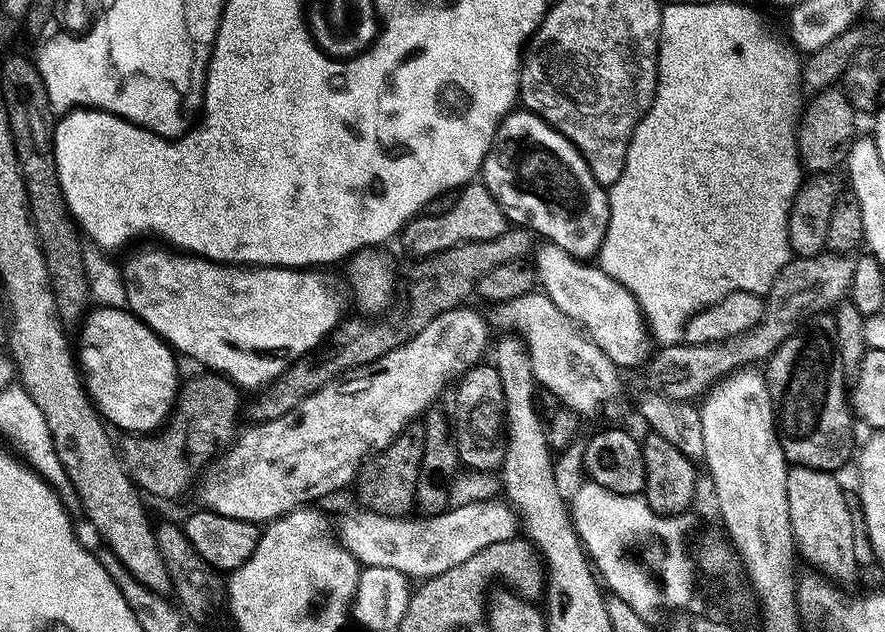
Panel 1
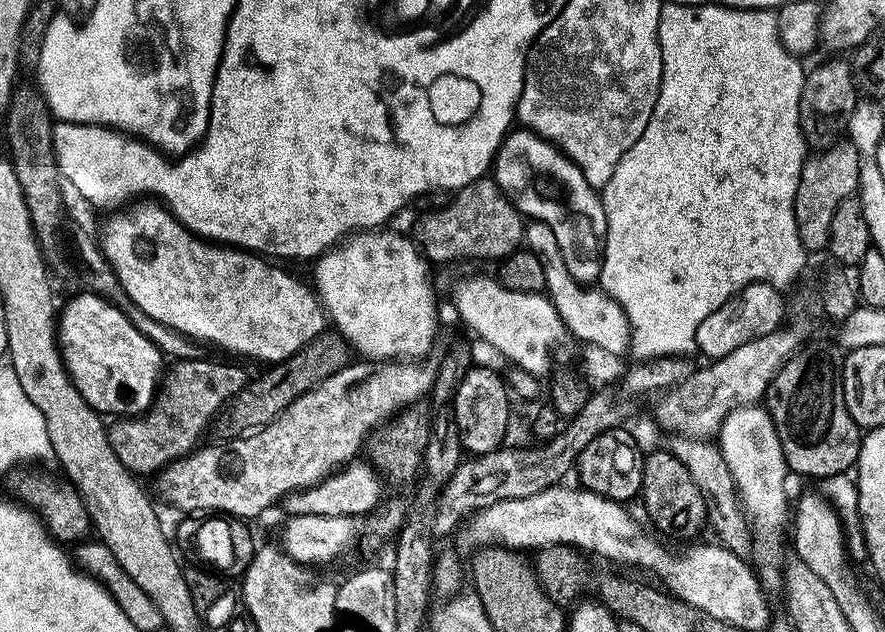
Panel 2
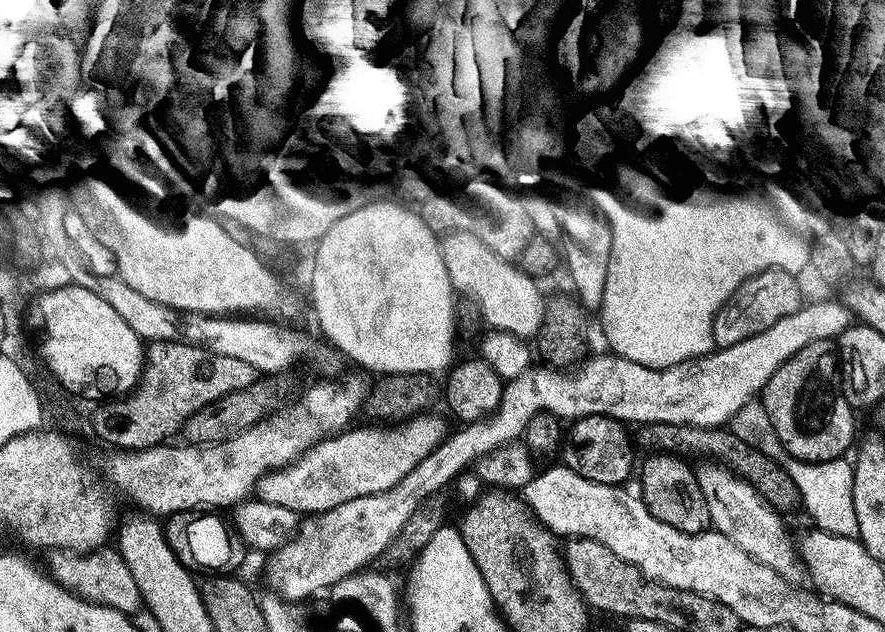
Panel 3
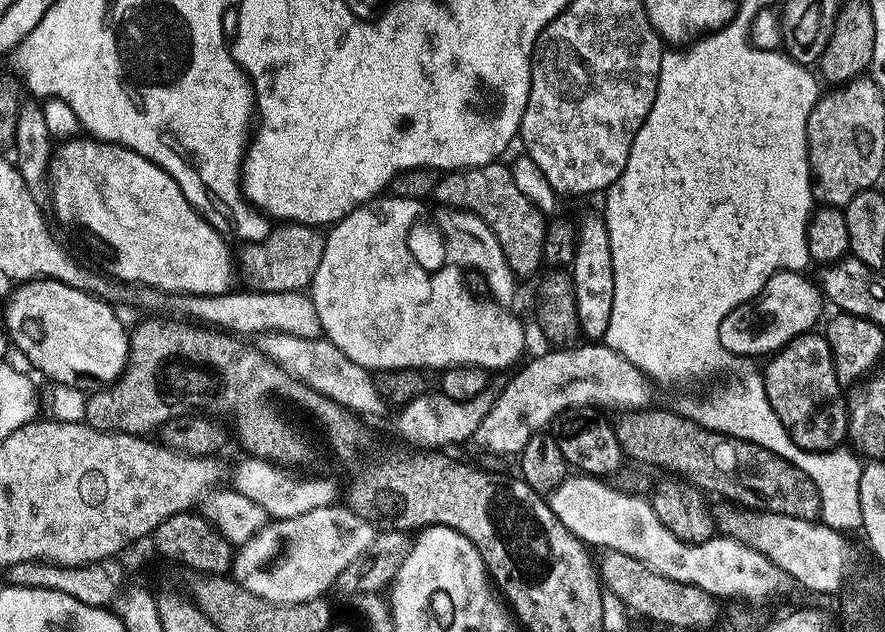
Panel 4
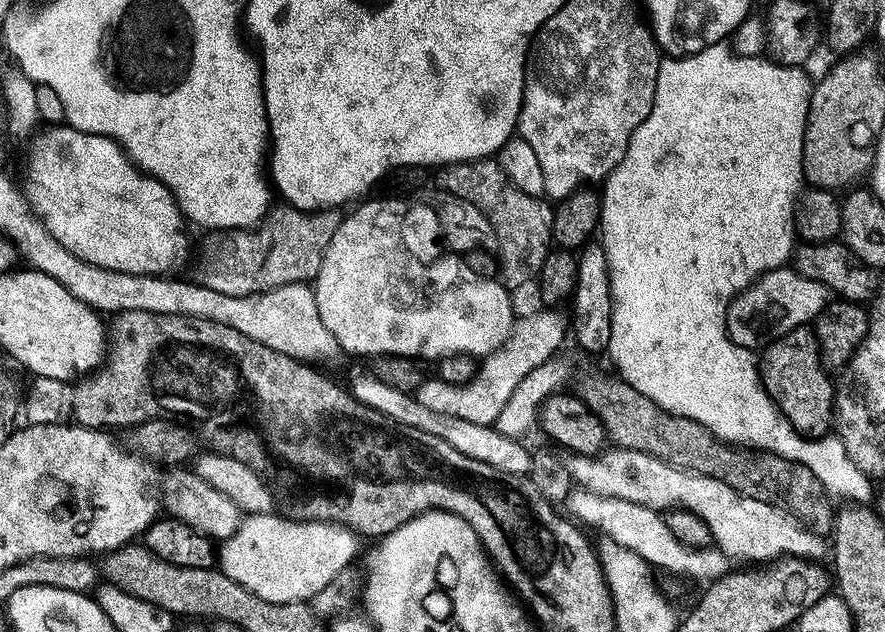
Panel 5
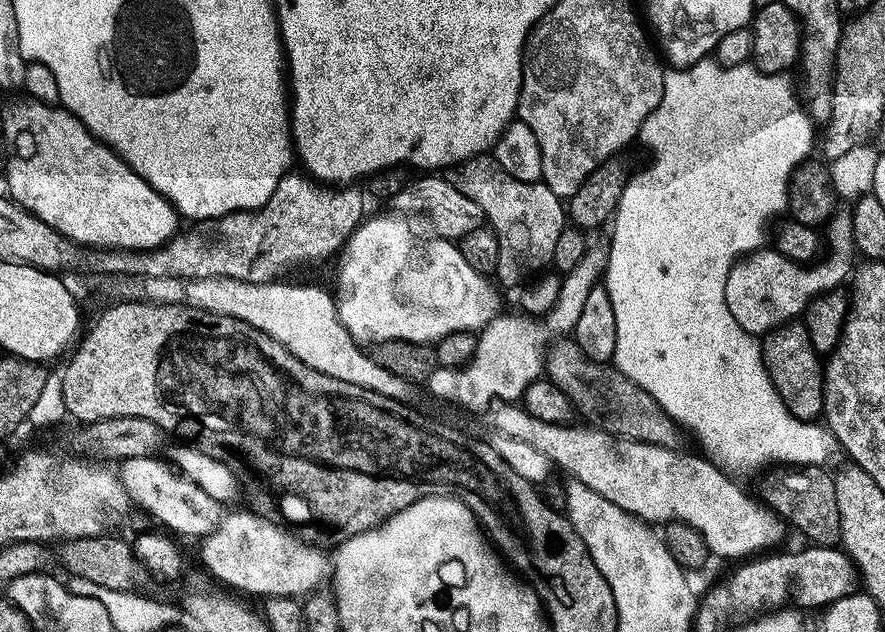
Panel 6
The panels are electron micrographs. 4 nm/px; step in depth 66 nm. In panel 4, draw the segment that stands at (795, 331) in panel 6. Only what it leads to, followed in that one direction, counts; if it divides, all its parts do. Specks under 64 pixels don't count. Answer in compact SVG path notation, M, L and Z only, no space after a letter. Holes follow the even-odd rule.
M814 335L797 336L776 352L762 371L762 383L778 422L786 426L792 441L804 452L830 452L849 439L848 401L845 389L836 380L827 340Z

